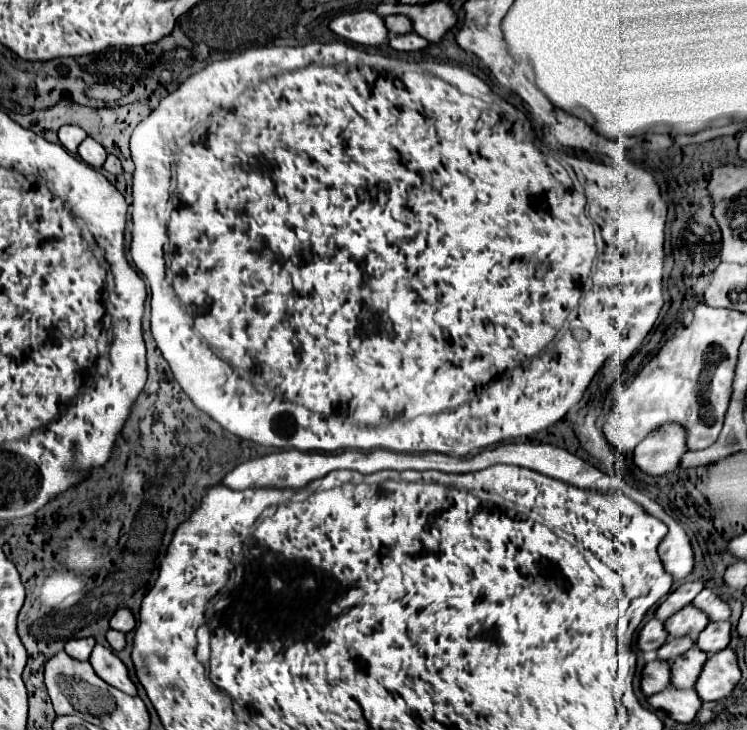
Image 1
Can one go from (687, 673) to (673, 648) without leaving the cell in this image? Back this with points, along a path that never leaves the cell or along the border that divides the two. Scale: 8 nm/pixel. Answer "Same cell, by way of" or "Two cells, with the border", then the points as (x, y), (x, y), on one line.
Two cells, with the border (669, 663), (673, 662), (677, 657), (683, 656), (683, 653), (687, 653), (687, 651), (689, 651), (691, 647), (695, 646)

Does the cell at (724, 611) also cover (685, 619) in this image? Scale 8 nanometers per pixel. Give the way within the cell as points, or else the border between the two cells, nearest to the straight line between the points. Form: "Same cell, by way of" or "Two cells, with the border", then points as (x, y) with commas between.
Two cells, with the border (692, 604), (697, 609), (703, 611), (703, 613), (705, 613), (705, 615), (707, 615), (707, 617), (709, 618), (710, 622)

